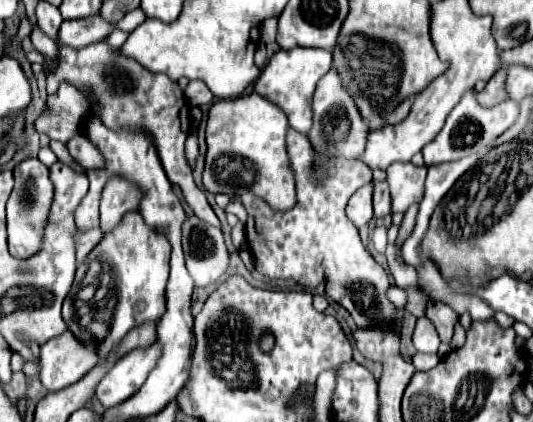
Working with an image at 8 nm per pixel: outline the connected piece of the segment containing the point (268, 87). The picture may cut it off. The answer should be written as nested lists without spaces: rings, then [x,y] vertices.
[[[294,47],[290,51],[276,51],[268,65],[262,69],[254,91],[262,97],[266,97],[268,101],[272,101],[274,105],[278,105],[286,117],[288,123],[298,129],[300,133],[308,133],[310,129],[310,121],[312,121],[312,113],[310,113],[310,97],[316,89],[316,83],[320,81],[322,75],[326,75],[330,71],[332,65],[332,55],[324,49],[304,49],[304,47]]]

